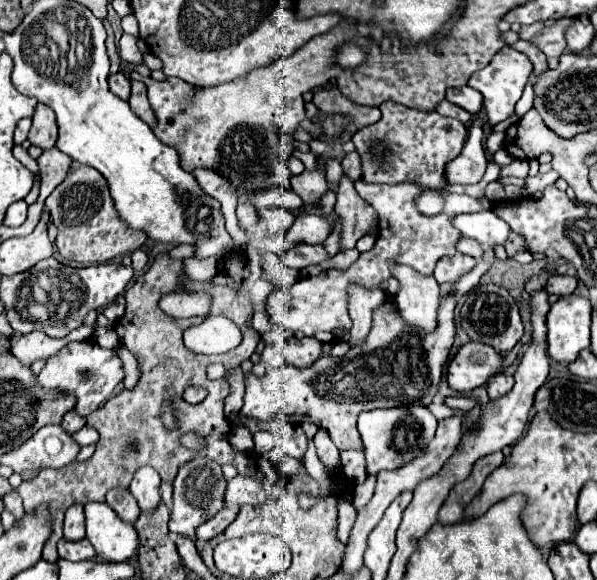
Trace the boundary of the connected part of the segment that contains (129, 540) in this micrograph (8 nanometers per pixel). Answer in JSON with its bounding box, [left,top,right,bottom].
[85,502,139,562]

